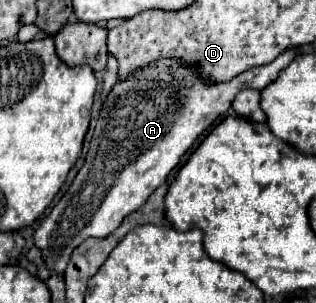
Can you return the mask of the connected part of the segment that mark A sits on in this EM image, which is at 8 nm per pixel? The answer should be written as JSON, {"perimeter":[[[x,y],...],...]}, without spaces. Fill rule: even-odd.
{"perimeter":[[[288,50],[284,56],[278,56],[276,62],[244,72],[224,84],[200,84],[196,72],[188,72],[188,68],[168,68],[168,64],[156,64],[156,68],[140,72],[136,80],[118,80],[100,110],[86,164],[34,232],[34,244],[42,252],[44,266],[56,274],[64,274],[74,248],[90,236],[106,238],[112,234],[126,216],[136,212],[144,200],[166,182],[170,170],[178,166],[194,140],[212,126],[216,118],[230,110],[240,90],[266,88],[294,56],[296,52]]]}

